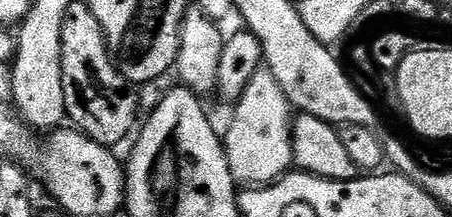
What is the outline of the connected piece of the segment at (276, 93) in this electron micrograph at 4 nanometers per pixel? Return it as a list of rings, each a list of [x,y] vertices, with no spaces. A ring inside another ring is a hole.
[[[260,69],[250,78],[250,84],[233,111],[234,120],[226,135],[224,131],[224,146],[235,184],[269,185],[281,179],[291,170],[294,162],[294,150],[290,144],[292,108],[270,71]]]

